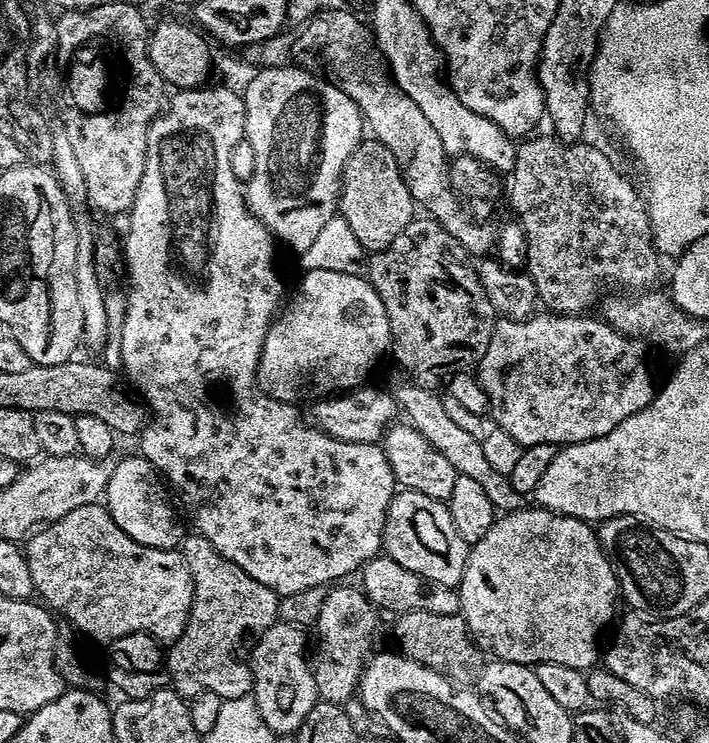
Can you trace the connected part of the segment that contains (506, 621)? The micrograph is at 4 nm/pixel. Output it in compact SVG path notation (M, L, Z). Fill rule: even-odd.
M525 506L516 512L503 513L492 523L490 530L486 530L486 535L479 542L469 547L466 570L458 585L460 611L468 623L468 630L472 633L473 640L489 657L529 666L535 666L542 662L562 662L562 666L574 666L581 670L588 670L598 660L596 635L600 632L600 623L604 620L604 612L610 611L612 603L616 600L616 580L618 584L617 569L614 567L613 561L606 555L604 547L600 545L597 529L589 521L579 520L573 516L563 516L550 511L548 508Z

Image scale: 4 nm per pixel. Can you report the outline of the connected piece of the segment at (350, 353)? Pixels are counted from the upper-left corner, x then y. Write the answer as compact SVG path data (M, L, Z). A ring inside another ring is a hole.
M307 270L303 273L300 285L296 288L296 293L292 296L292 301L283 305L282 311L273 319L262 346L262 354L258 362L256 371L256 382L266 395L275 400L283 400L285 404L296 404L300 400L315 401L317 398L327 398L333 394L343 393L345 390L359 388L365 383L364 380L372 372L372 367L383 358L384 352L389 351L392 343L390 334L390 322L386 314L386 306L382 306L382 298L374 290L374 286L363 275L354 272L339 272L338 270Z

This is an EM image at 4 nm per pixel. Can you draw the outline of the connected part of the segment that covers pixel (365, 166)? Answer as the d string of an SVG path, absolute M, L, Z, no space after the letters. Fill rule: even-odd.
M364 138L348 156L340 182L338 214L346 218L354 238L362 242L365 253L386 250L402 230L417 215L418 205L413 200L399 161L392 151L375 138Z

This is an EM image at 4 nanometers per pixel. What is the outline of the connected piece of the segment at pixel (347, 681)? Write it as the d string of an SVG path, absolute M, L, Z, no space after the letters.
M344 586L329 587L322 602L322 610L314 625L316 653L311 653L310 667L317 697L329 700L332 704L343 705L344 700L351 696L353 699L357 695L364 666L373 651L372 635L376 632L378 609L368 601L359 587L340 587Z

